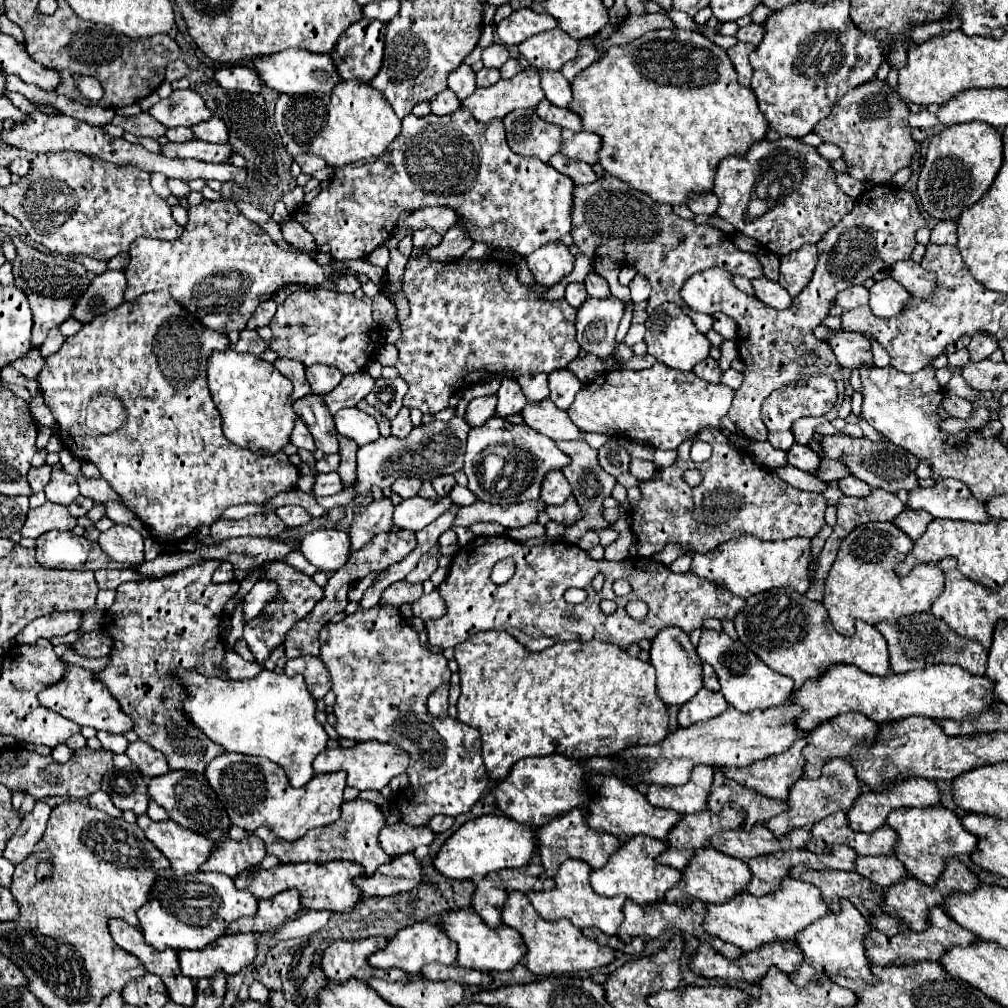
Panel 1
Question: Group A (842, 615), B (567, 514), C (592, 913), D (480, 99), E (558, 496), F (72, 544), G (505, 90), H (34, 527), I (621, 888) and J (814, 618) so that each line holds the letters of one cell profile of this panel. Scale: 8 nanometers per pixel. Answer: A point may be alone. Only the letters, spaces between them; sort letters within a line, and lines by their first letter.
A
B
C
D G
E
F
H
I
J

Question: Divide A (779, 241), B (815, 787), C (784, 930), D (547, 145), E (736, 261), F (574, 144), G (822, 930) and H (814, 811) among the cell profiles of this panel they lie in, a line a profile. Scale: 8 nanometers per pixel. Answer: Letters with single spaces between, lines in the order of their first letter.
A
B H
C
D
E
F
G

